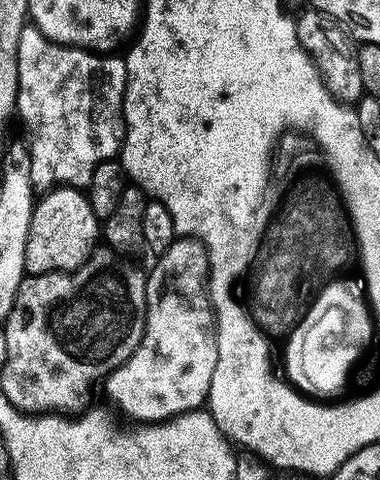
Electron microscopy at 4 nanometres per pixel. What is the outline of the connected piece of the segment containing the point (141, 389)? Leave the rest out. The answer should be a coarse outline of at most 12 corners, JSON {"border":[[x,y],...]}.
{"border":[[203,241],[147,273],[140,344],[102,388],[136,422],[207,401],[218,366]]}

